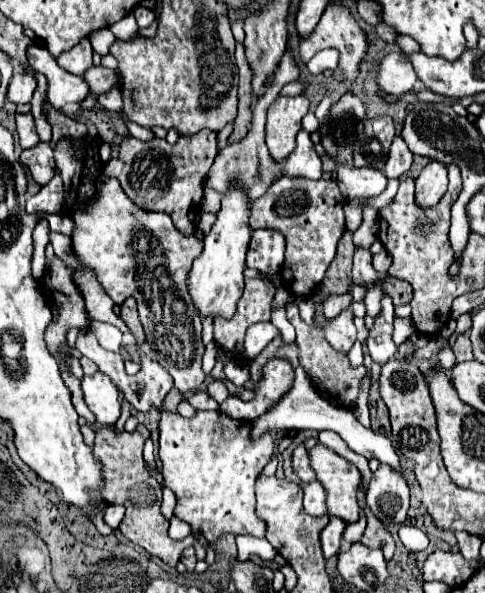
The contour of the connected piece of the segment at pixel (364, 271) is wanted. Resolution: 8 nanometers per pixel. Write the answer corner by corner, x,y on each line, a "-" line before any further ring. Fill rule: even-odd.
356,249
354,253
354,269
352,269
352,279
356,285
366,287
372,281
379,278
385,278
388,274
376,273
372,267
372,253
364,251
364,249

